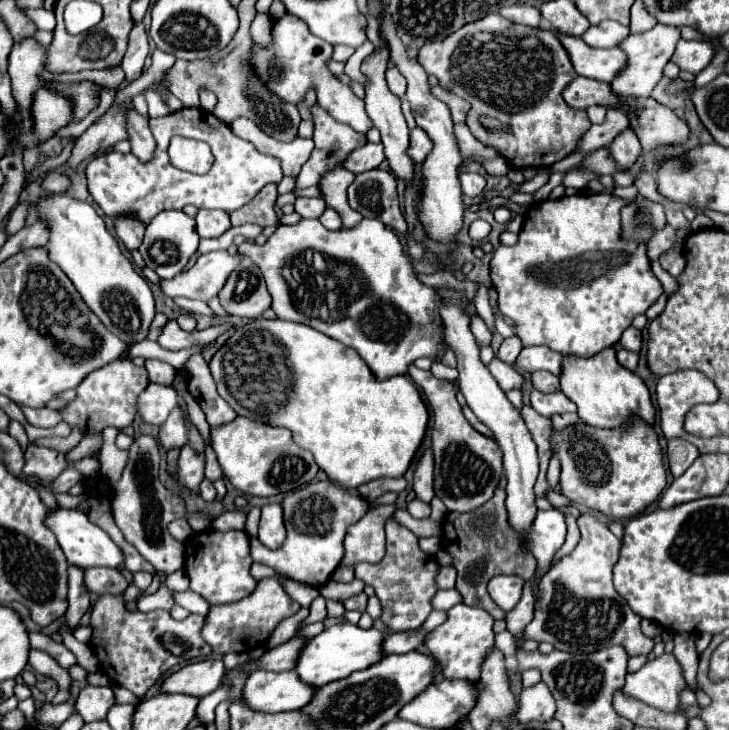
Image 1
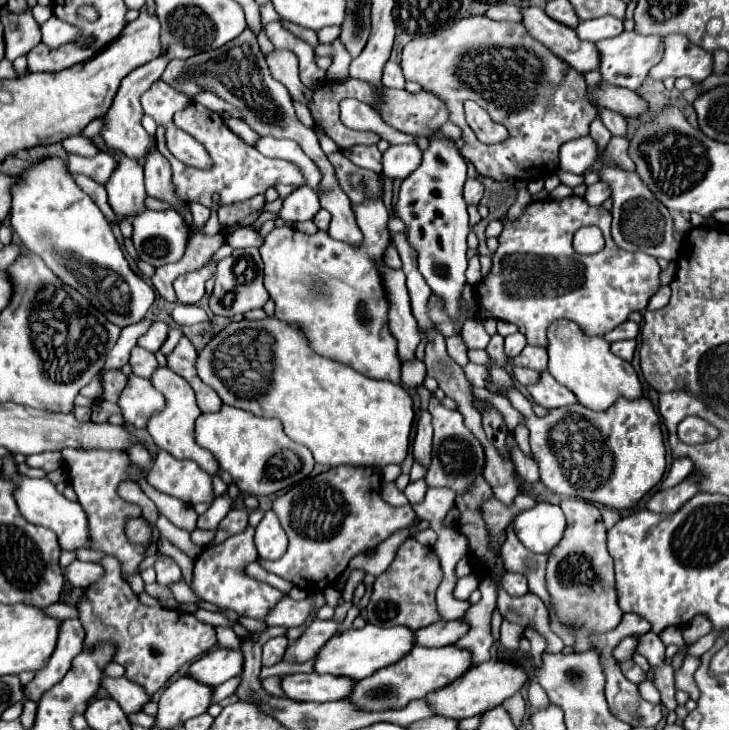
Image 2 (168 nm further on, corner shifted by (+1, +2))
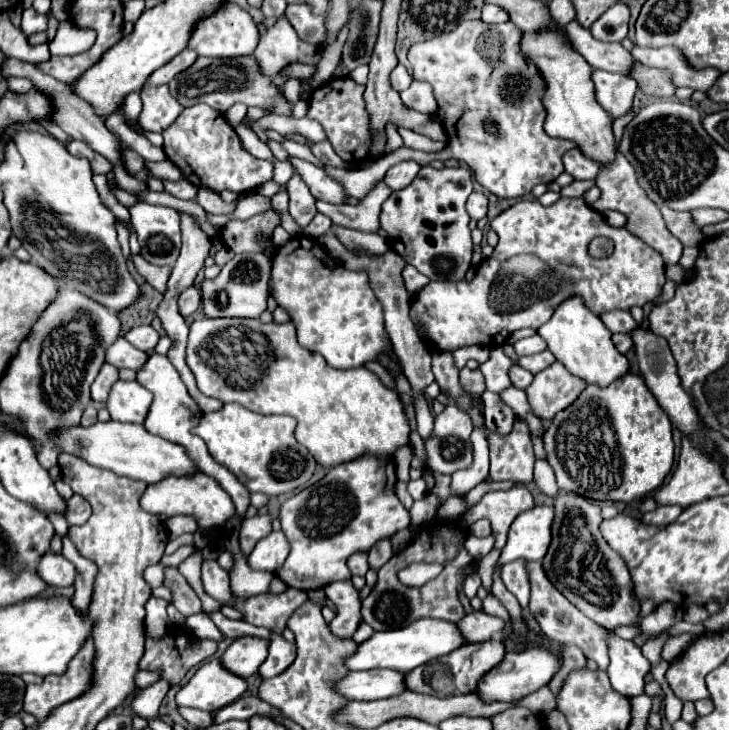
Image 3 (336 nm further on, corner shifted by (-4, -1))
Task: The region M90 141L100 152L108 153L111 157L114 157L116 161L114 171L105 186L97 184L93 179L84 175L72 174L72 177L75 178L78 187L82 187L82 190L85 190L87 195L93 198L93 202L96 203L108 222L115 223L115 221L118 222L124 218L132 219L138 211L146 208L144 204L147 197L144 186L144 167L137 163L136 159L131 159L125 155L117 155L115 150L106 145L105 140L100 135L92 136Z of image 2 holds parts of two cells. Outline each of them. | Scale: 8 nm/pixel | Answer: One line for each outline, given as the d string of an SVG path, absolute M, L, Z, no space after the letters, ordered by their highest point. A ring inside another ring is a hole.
M100 135L90 138L91 143L100 152L114 157L116 166L111 177L105 183L109 204L117 214L117 220L132 219L138 211L145 210L144 201L147 197L144 186L144 167L125 155L117 155L115 150L106 145Z
M72 174L72 177L75 178L78 187L82 187L82 190L85 190L87 195L93 198L93 202L96 203L104 217L108 219L108 222L118 222L117 214L115 214L114 209L109 204L107 192L103 185L97 184L93 179L84 175Z

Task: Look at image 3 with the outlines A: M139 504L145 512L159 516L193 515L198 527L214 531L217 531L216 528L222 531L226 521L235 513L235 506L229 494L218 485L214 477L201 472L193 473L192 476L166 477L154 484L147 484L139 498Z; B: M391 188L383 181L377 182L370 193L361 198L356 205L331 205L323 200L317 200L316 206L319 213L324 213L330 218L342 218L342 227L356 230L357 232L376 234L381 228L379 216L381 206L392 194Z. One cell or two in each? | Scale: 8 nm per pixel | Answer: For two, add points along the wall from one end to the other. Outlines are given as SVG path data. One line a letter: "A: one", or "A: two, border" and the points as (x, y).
A: one
B: one

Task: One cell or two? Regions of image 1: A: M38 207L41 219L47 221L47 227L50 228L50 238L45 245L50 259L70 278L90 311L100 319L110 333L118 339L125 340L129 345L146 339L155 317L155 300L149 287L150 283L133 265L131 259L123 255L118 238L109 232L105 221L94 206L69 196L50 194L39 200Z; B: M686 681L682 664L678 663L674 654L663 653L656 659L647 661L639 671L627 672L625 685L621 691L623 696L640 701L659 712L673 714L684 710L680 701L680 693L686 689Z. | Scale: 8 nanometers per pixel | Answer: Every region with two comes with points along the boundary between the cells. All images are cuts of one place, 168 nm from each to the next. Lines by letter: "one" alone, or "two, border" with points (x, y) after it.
A: one
B: one

